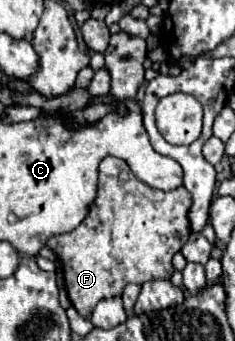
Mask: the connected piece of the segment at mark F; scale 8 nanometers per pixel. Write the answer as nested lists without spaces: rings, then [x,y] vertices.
[[[118,157],[102,159],[98,173],[96,199],[84,221],[74,231],[48,239],[48,247],[62,261],[68,297],[84,319],[90,319],[100,299],[120,297],[128,283],[170,279],[172,257],[190,237],[190,193],[184,187],[166,191],[160,201],[160,191],[142,183]]]

